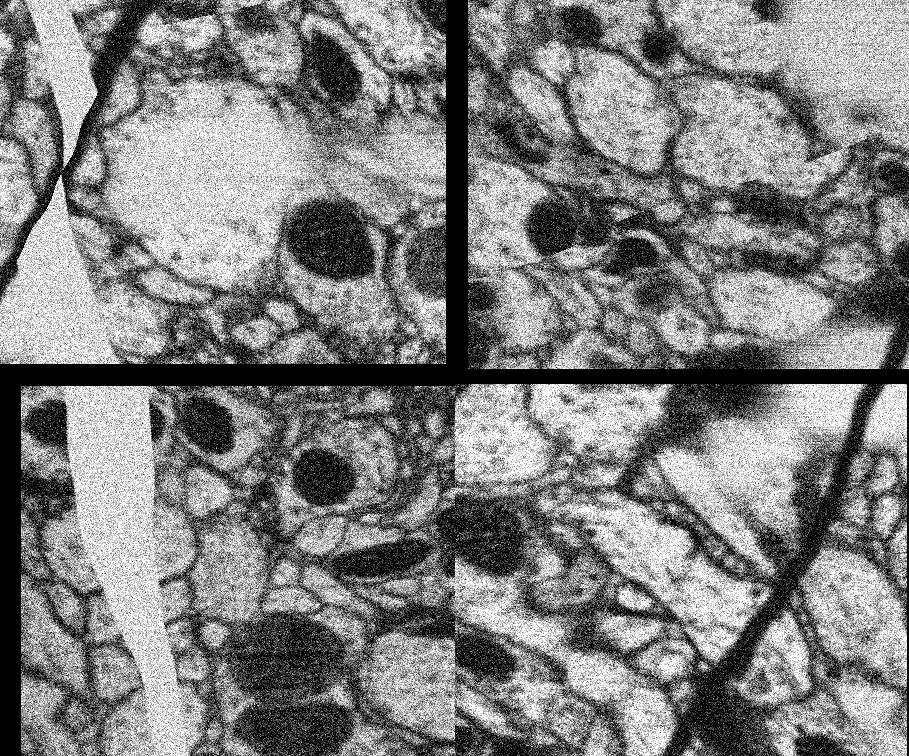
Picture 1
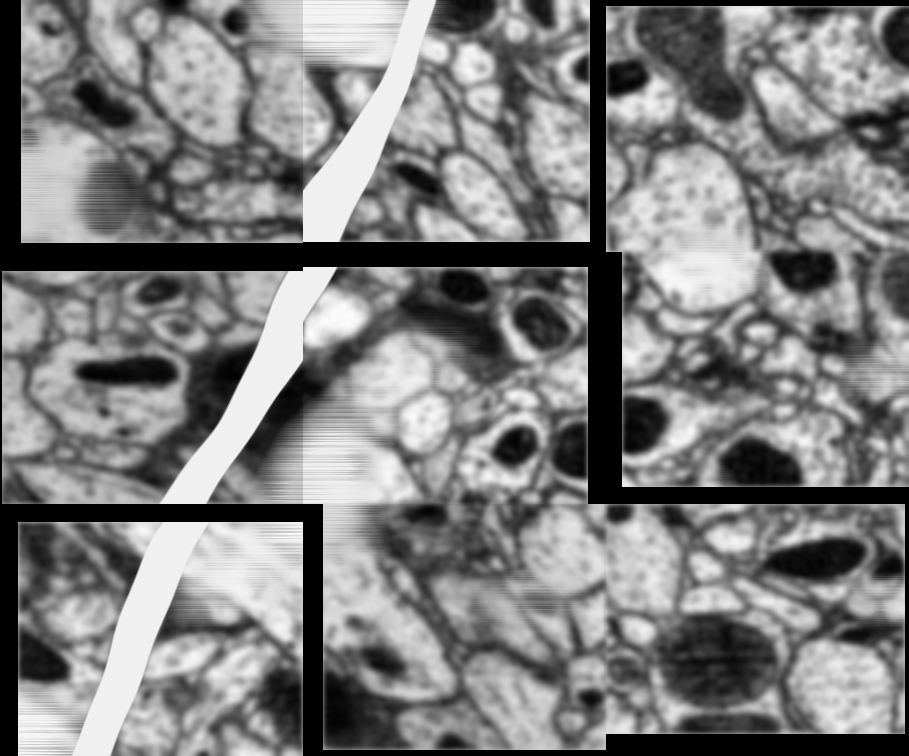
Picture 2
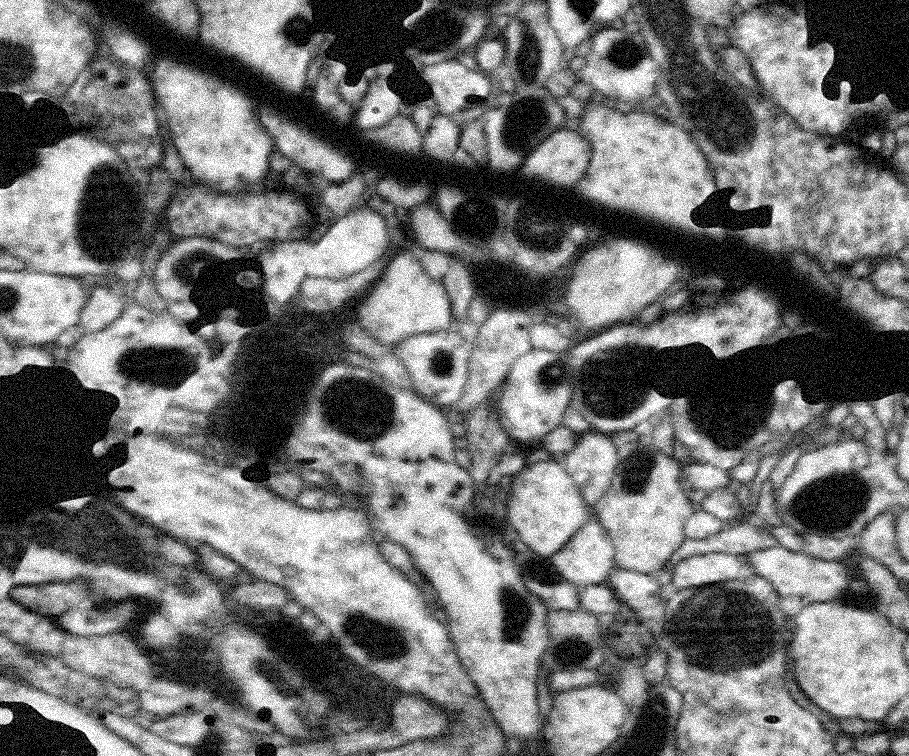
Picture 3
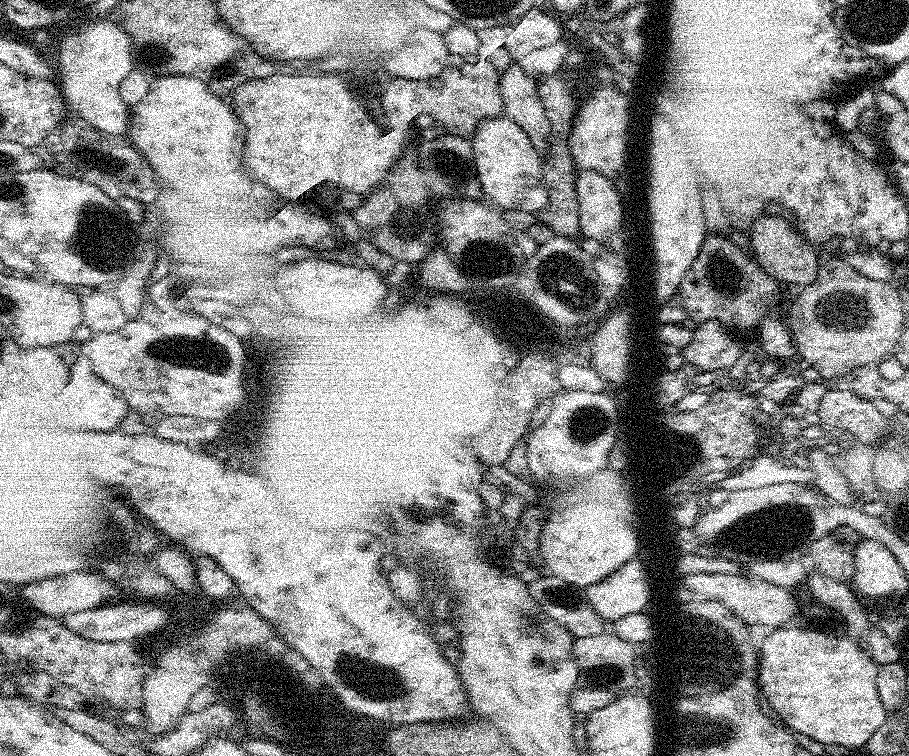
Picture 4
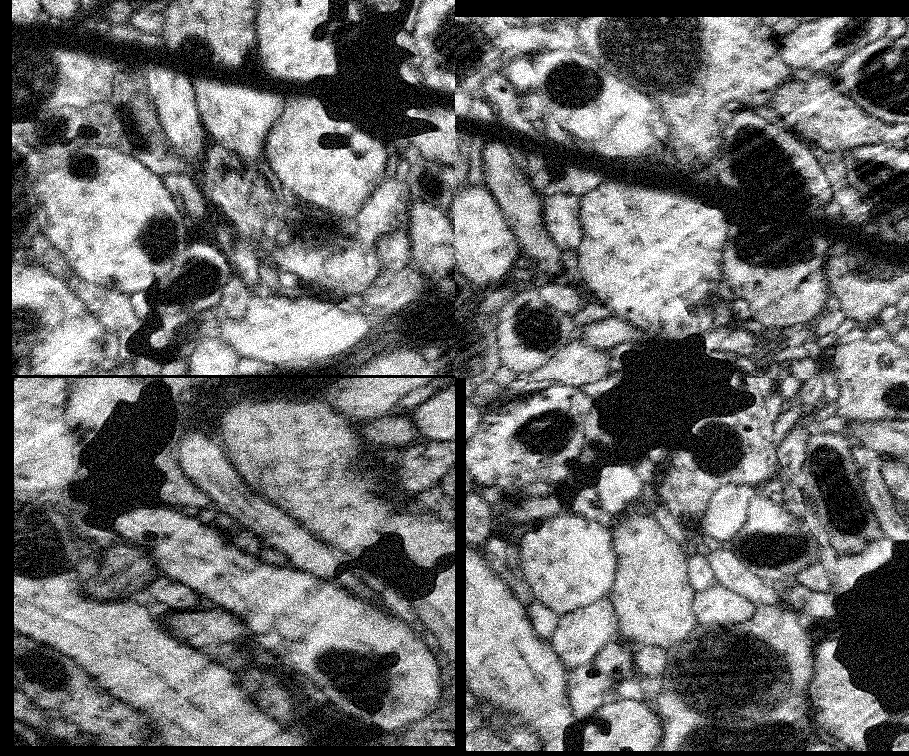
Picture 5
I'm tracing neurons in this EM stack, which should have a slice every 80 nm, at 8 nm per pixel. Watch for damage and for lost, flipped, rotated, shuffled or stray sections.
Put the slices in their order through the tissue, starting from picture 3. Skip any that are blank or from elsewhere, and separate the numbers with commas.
3, 4, 2, 1, 5

